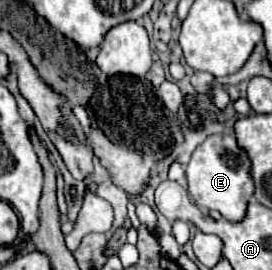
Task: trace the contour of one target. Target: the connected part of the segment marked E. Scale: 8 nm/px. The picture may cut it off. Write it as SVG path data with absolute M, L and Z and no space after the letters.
M210 135L202 145L198 145L190 157L190 163L186 165L186 181L188 181L188 193L196 201L200 209L214 209L218 211L226 221L238 223L246 217L246 207L250 197L254 195L254 179L250 169L250 157L248 153L238 145L236 137L232 135Z

